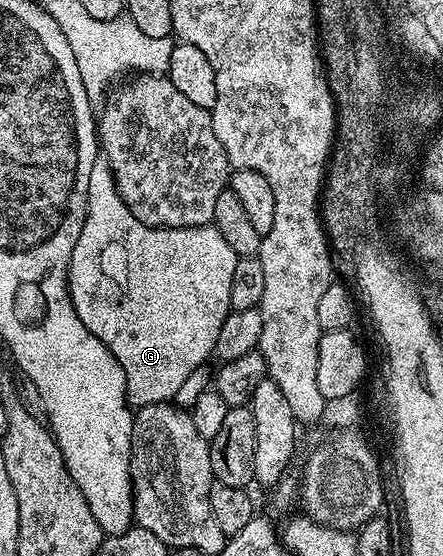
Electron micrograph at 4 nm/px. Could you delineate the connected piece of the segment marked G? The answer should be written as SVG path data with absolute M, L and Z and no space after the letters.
M99 158L92 166L92 174L88 174L88 202L86 203L86 217L84 218L84 230L80 230L80 238L76 238L76 250L72 250L70 259L70 269L66 275L66 286L70 289L70 301L84 326L112 350L116 362L124 370L126 379L126 399L130 402L131 409L137 410L149 404L165 404L173 401L176 390L184 386L188 379L188 374L192 370L199 368L201 364L207 363L214 356L216 338L220 338L220 326L224 326L224 318L232 310L230 299L232 298L232 276L235 273L239 256L224 242L224 238L213 226L205 228L149 228L147 224L142 224L124 206L124 198L120 198L118 187L114 185L114 175L104 158Z

